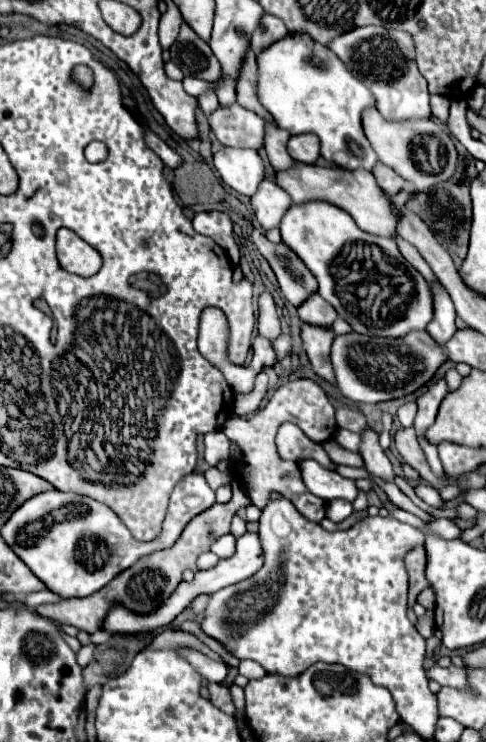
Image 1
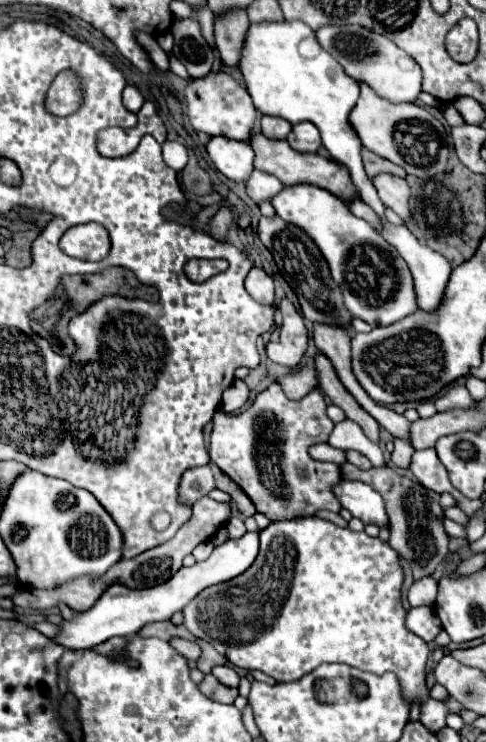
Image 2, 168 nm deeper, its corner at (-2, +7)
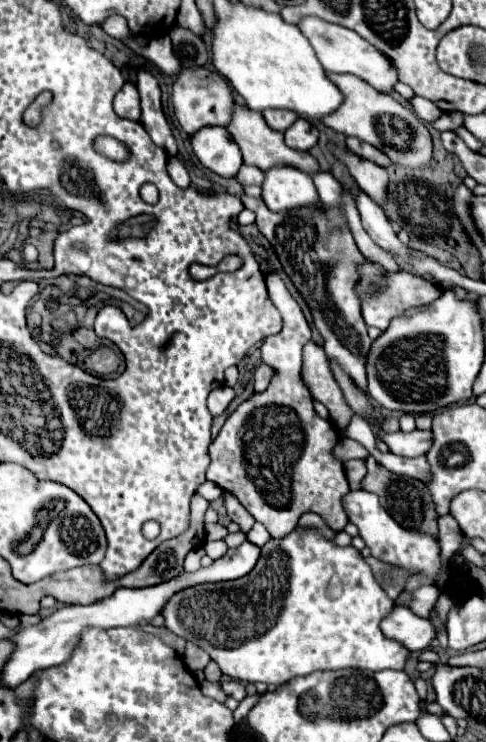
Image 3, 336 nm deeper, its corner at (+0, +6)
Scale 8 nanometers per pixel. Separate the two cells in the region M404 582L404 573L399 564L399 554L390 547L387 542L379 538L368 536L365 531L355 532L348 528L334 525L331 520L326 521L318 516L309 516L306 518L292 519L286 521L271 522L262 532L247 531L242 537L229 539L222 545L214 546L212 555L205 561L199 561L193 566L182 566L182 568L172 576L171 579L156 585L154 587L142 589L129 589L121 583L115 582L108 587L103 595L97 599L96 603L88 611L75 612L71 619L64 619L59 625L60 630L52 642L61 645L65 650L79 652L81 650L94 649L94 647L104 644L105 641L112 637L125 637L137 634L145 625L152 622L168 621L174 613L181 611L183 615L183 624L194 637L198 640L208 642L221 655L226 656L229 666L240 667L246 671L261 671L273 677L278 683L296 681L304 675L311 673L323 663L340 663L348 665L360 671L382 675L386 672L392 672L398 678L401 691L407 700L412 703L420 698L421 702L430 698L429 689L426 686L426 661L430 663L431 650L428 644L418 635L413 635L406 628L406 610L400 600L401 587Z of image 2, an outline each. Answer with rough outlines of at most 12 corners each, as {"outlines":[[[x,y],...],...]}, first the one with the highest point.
{"outlines":[[[271,522],[182,609],[229,666],[323,663],[430,698],[387,542]],[[259,532],[214,546],[154,587],[115,582],[52,642],[94,649],[168,621],[200,591],[244,573]]]}

